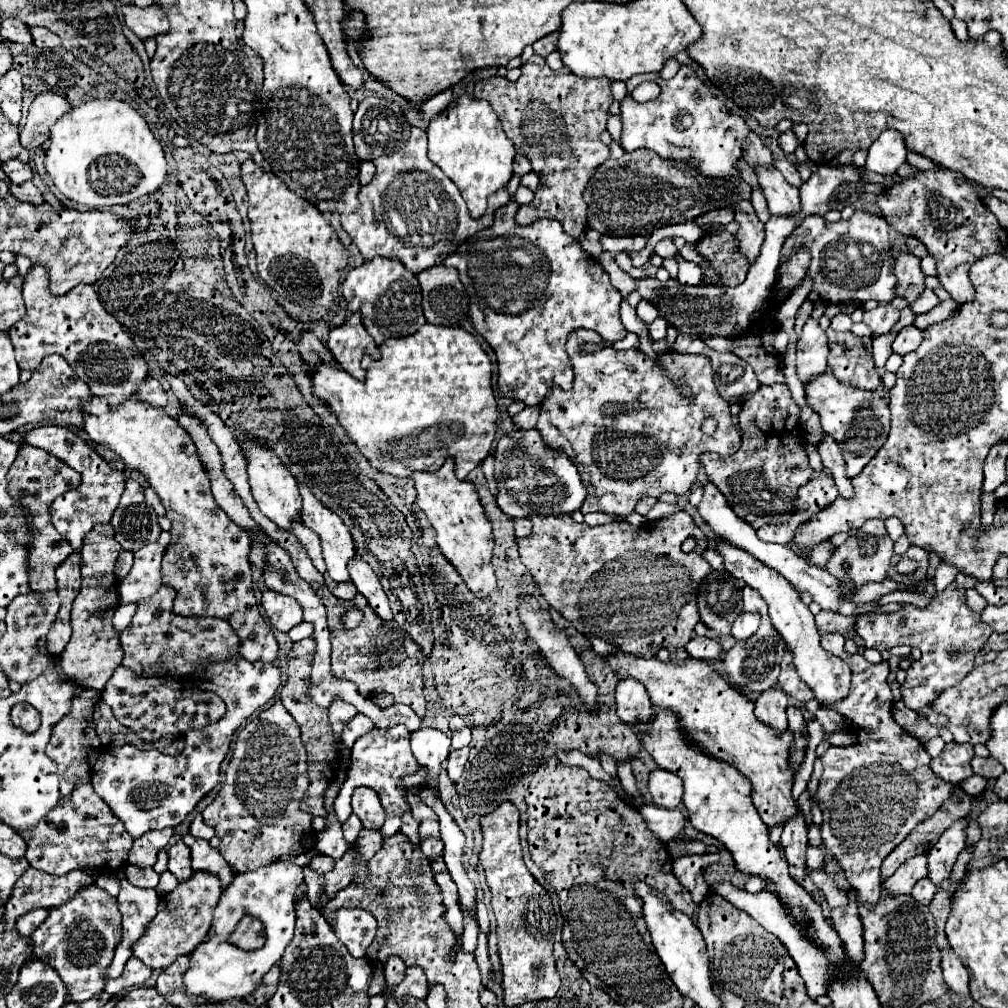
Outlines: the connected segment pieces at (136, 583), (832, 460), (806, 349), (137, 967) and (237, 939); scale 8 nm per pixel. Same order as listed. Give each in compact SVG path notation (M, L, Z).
M149 543L135 553L135 563L131 573L119 583L121 601L125 603L141 601L159 591L159 587L163 585L161 581L163 553L165 553L165 547L159 543Z
M825 435L821 445L819 445L819 455L823 459L823 467L825 471L833 477L837 489L839 489L839 495L843 499L851 499L853 497L853 483L851 479L847 477L847 471L845 471L845 459L841 455L841 449L837 447L835 439Z
M809 319L803 327L801 339L797 343L797 373L803 383L811 377L821 375L827 371L827 355L829 355L829 341L825 331L819 327L819 321Z
M131 957L123 969L123 975L106 982L105 991L110 995L115 995L127 987L143 985L149 977L151 977L151 969L145 963L141 963L137 957Z
M245 915L245 919L241 919L237 923L237 929L229 935L229 943L233 943L235 947L239 947L243 951L261 949L265 945L265 927L263 927L263 923L253 919L251 915Z

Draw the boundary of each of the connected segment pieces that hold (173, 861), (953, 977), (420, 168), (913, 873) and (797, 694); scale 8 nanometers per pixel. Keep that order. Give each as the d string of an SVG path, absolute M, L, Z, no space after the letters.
M177 841L169 849L169 871L179 879L179 883L187 881L193 873L193 869L191 869L191 851L183 841Z
M947 951L943 955L943 975L947 979L947 985L953 993L967 997L969 995L969 973L961 963L961 957L955 951Z
M419 127L411 129L409 143L387 157L373 161L377 171L365 187L357 193L357 199L361 207L353 211L353 215L341 215L341 225L353 239L353 243L359 247L361 255L369 261L373 257L397 257L411 273L421 273L433 265L441 265L447 255L457 251L457 247L477 231L489 227L493 223L493 213L485 213L481 219L471 219L467 205L459 193L459 189L453 185L451 179L447 179L441 169L429 161L427 157L427 133Z
M915 855L883 883L883 891L887 895L909 895L915 883L923 877L927 877L927 855Z
M785 651L783 661L781 661L781 675L779 675L779 685L781 689L791 695L795 701L807 703L809 699L813 699L813 691L809 691L809 687L805 687L805 683L801 683L795 667L793 667L793 655L789 655L789 651Z

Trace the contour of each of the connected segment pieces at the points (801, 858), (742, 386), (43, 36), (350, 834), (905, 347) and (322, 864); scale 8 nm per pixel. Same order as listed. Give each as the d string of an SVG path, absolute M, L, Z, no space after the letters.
M795 815L789 819L783 827L781 841L779 845L785 851L785 859L789 863L789 873L795 881L802 885L808 885L809 873L807 873L807 863L805 863L805 851L807 851L807 825L803 815Z
M735 353L711 355L711 363L715 371L717 393L729 403L743 405L743 401L761 387L753 373L753 367L739 359Z
M31 27L29 31L31 31L33 43L35 43L37 47L53 49L53 47L57 47L57 45L61 43L61 39L59 39L53 31L49 31L49 29L45 29L45 27Z
M351 815L351 817L343 823L345 841L347 841L349 845L353 845L353 843L355 843L355 839L357 839L357 835L359 835L359 831L361 831L361 823L357 821L357 817L355 817L355 815Z
M913 325L903 327L899 331L899 335L895 337L895 341L893 341L893 353L897 353L897 355L903 357L903 355L915 351L921 341L923 341L923 331L921 329L917 329Z
M317 855L317 857L311 861L309 867L311 867L315 873L321 875L321 873L329 873L329 871L333 869L333 863L335 863L335 861L333 861L331 857L327 857L327 855Z

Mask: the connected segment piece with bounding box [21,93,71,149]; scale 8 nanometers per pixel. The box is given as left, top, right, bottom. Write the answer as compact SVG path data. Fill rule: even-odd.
M41 93L27 113L27 123L21 129L21 145L25 149L41 147L49 139L51 125L69 109L71 105L65 97L55 93Z

